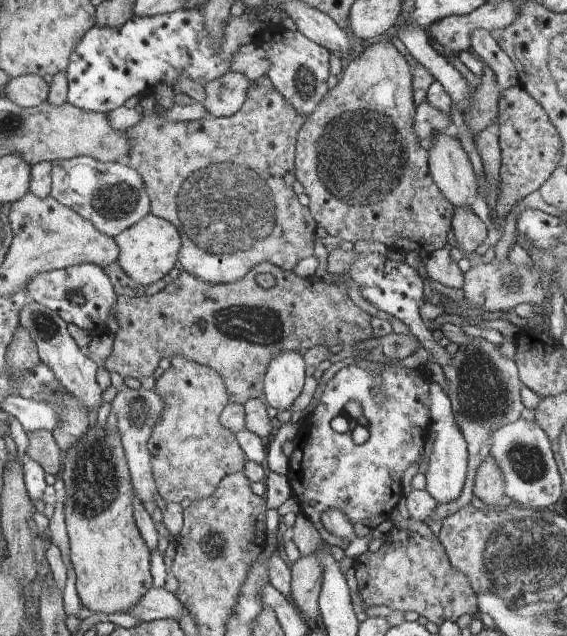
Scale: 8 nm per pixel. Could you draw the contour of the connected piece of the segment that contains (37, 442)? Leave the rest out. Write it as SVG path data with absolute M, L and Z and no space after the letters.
M38 430L27 433L26 457L42 465L45 473L58 477L63 468L62 458L64 454L58 448L50 431Z

